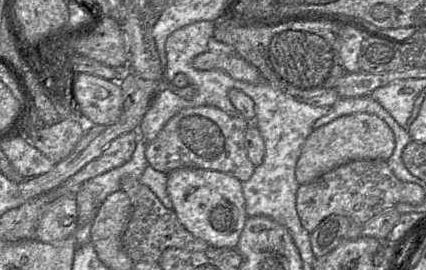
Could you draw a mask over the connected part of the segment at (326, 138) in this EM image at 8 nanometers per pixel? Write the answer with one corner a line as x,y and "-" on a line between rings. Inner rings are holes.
368,113
342,116
310,133
301,148
295,167
295,178
299,185
304,185
351,161
387,161
394,148
393,131
379,117

